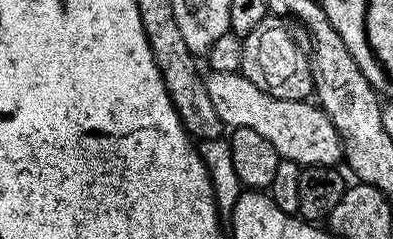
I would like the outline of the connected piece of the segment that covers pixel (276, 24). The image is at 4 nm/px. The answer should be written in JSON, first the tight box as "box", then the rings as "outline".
{"box":[240,16,314,102],"outline":[[[268,16],[242,38],[240,72],[256,88],[284,100],[297,102],[314,94],[314,78],[310,74],[310,55],[303,39],[290,31],[291,23],[282,16]]]}

